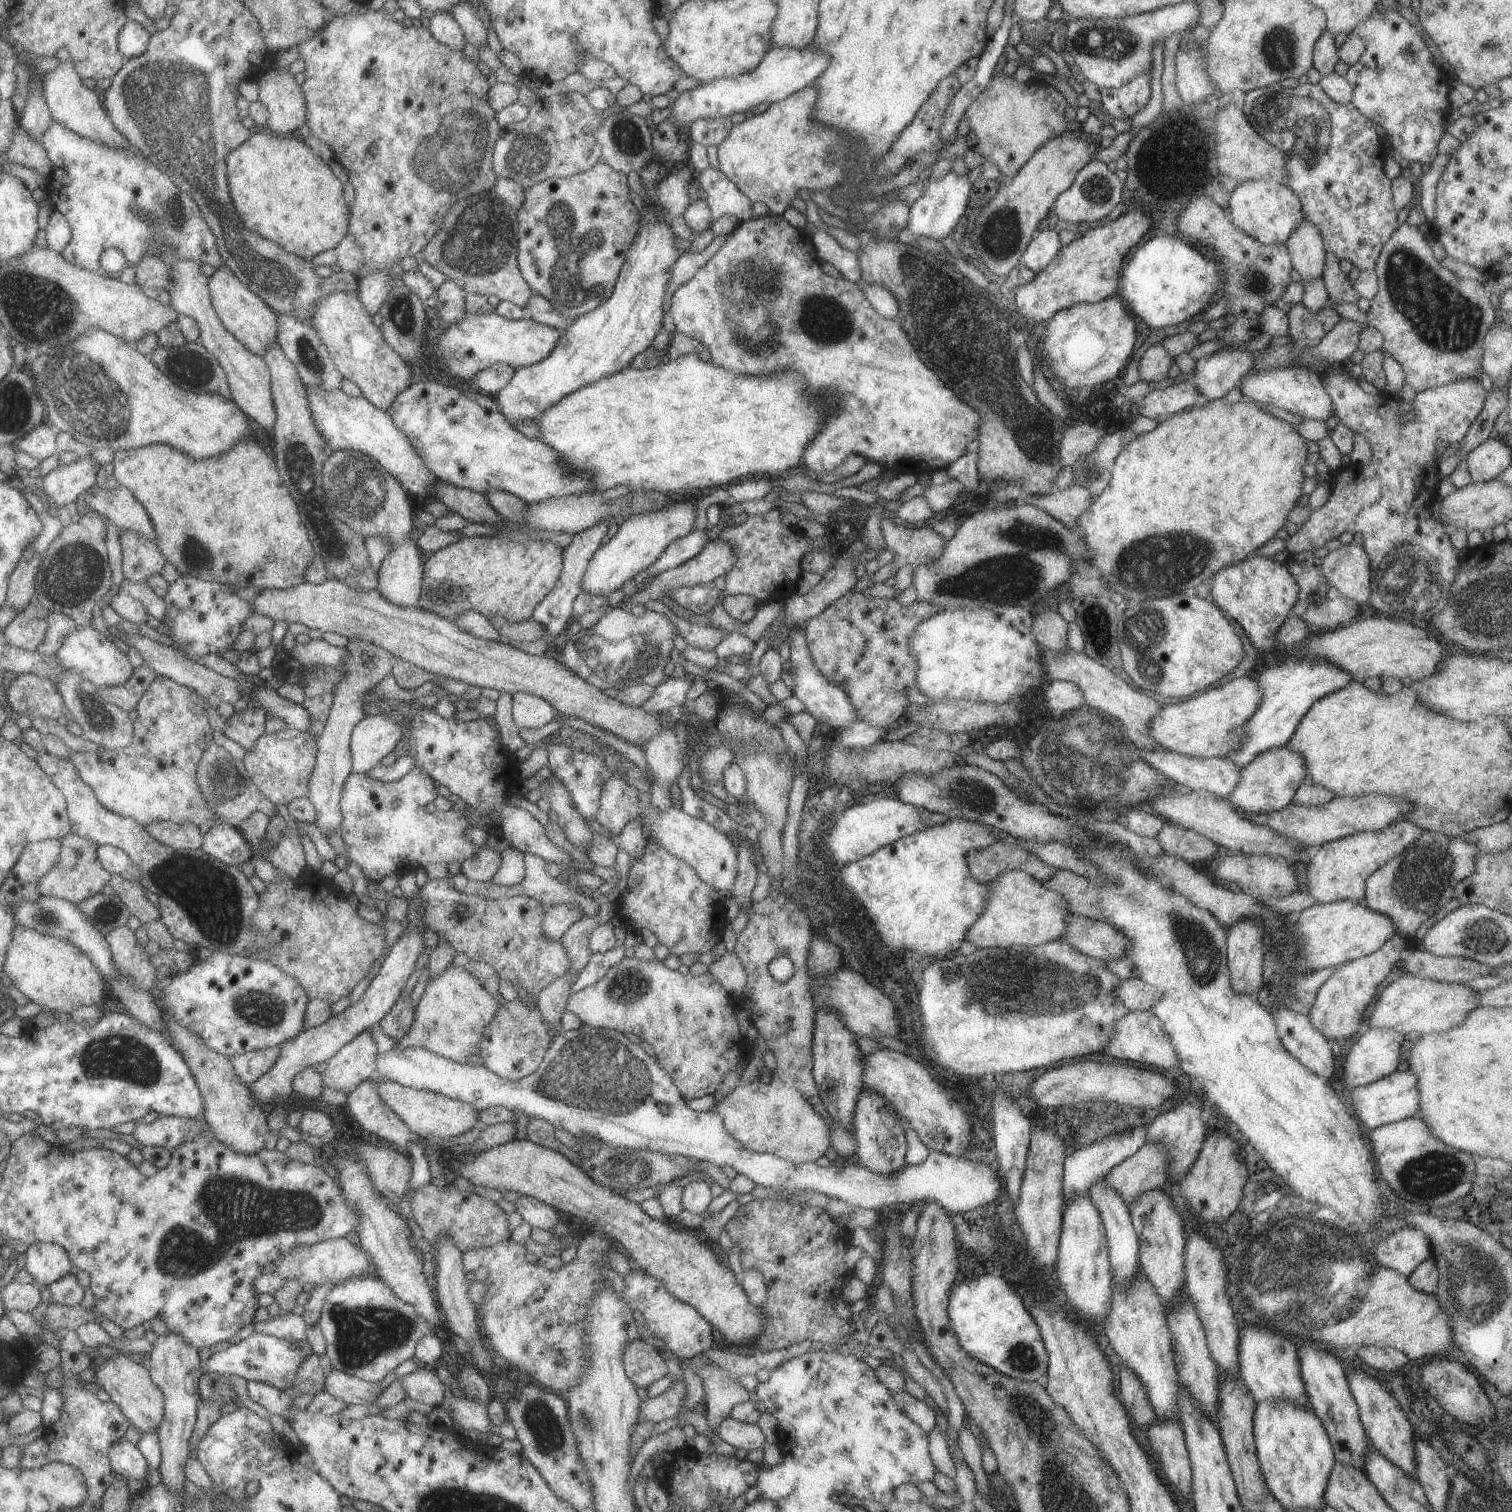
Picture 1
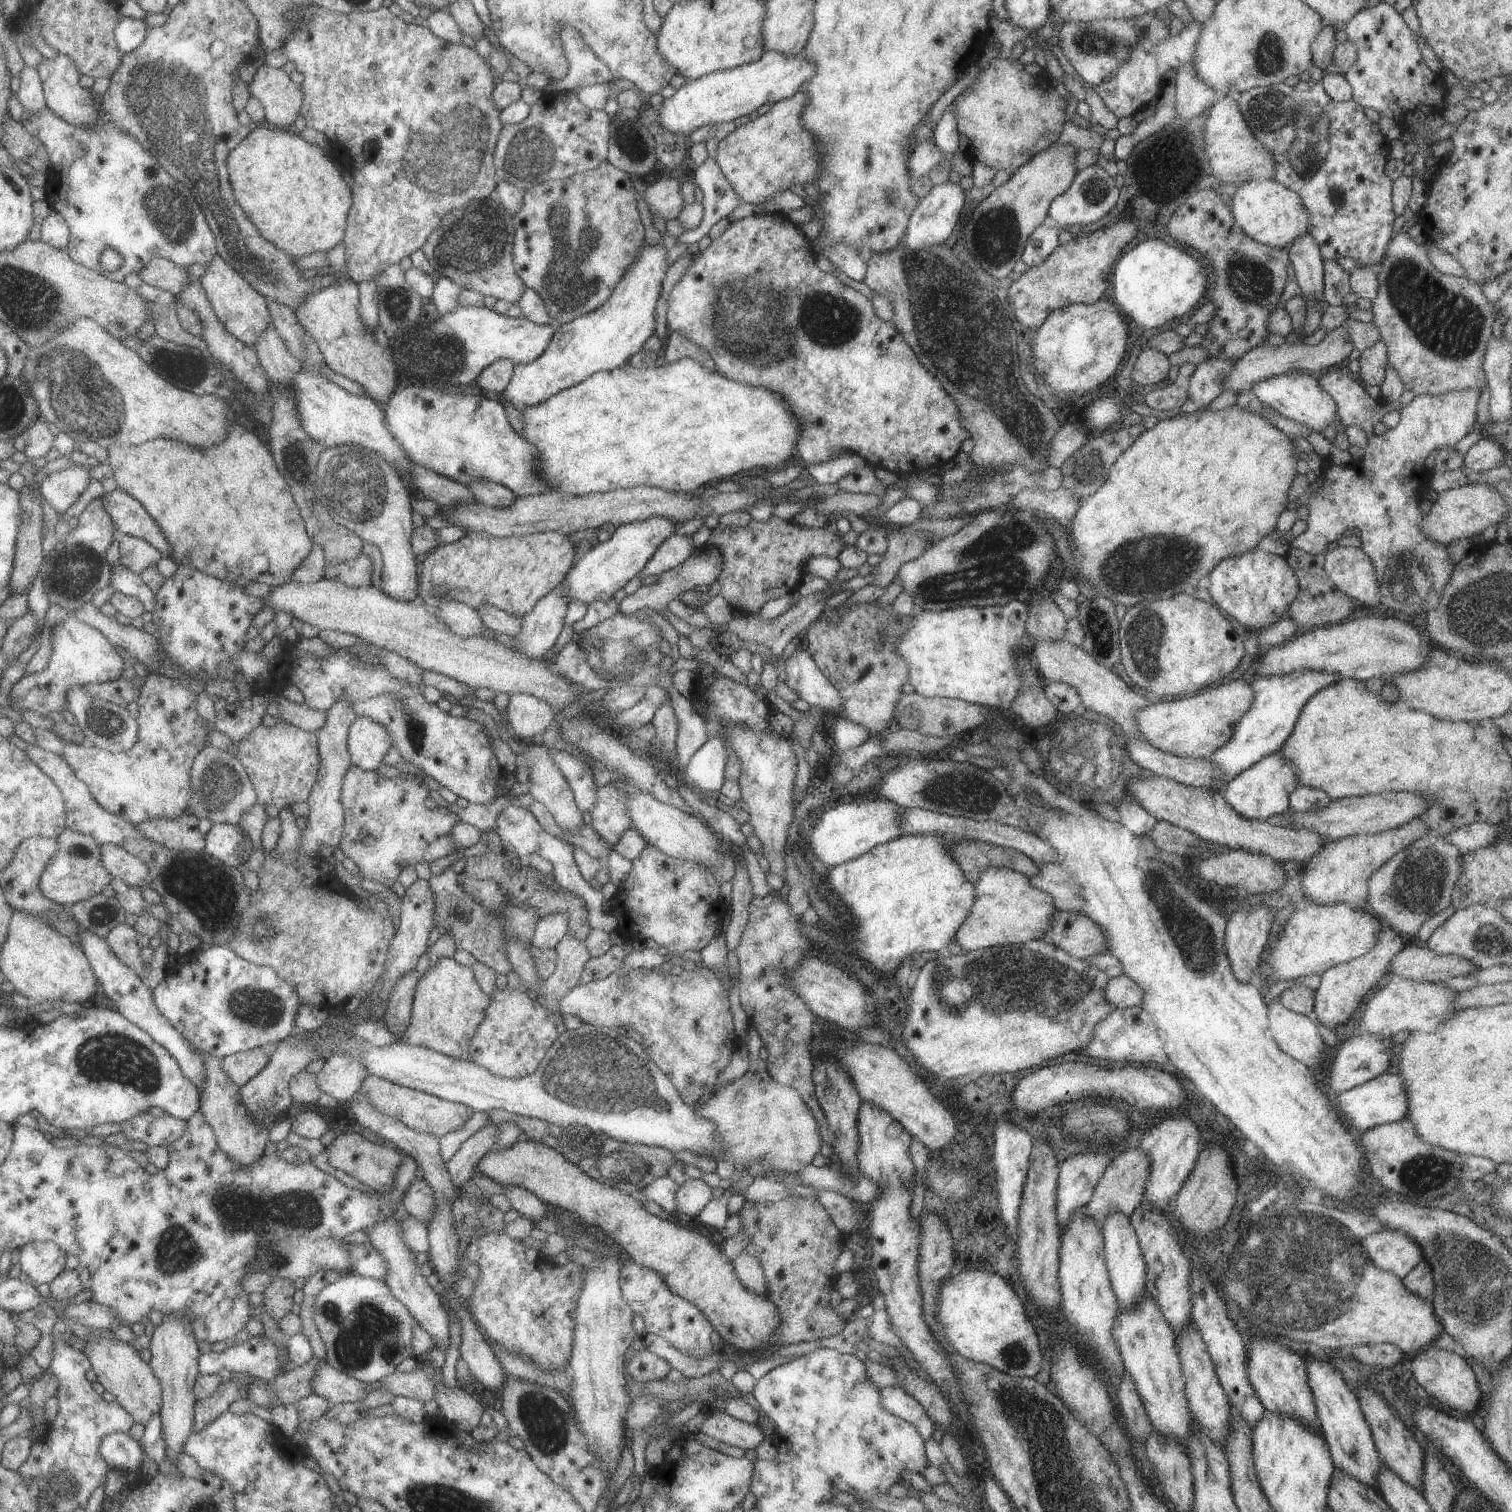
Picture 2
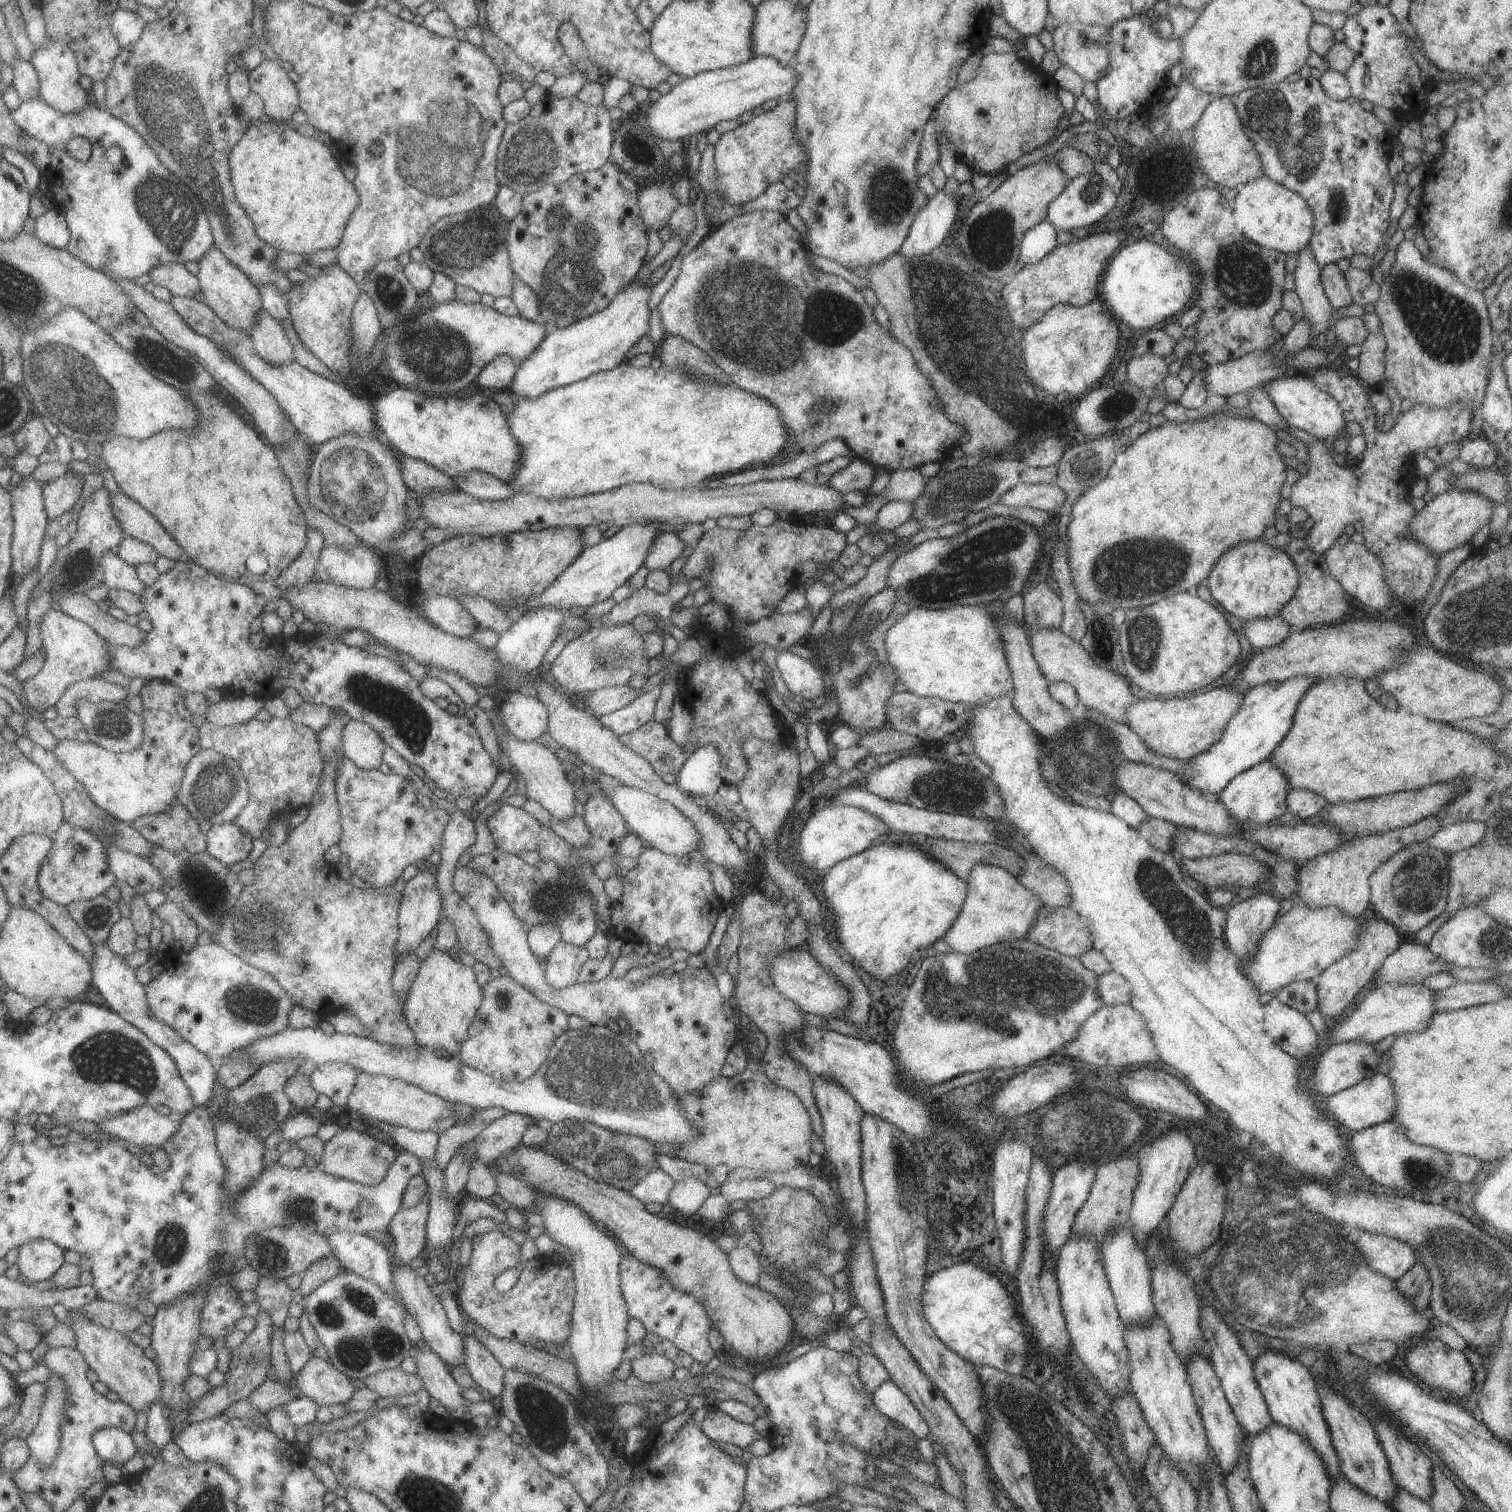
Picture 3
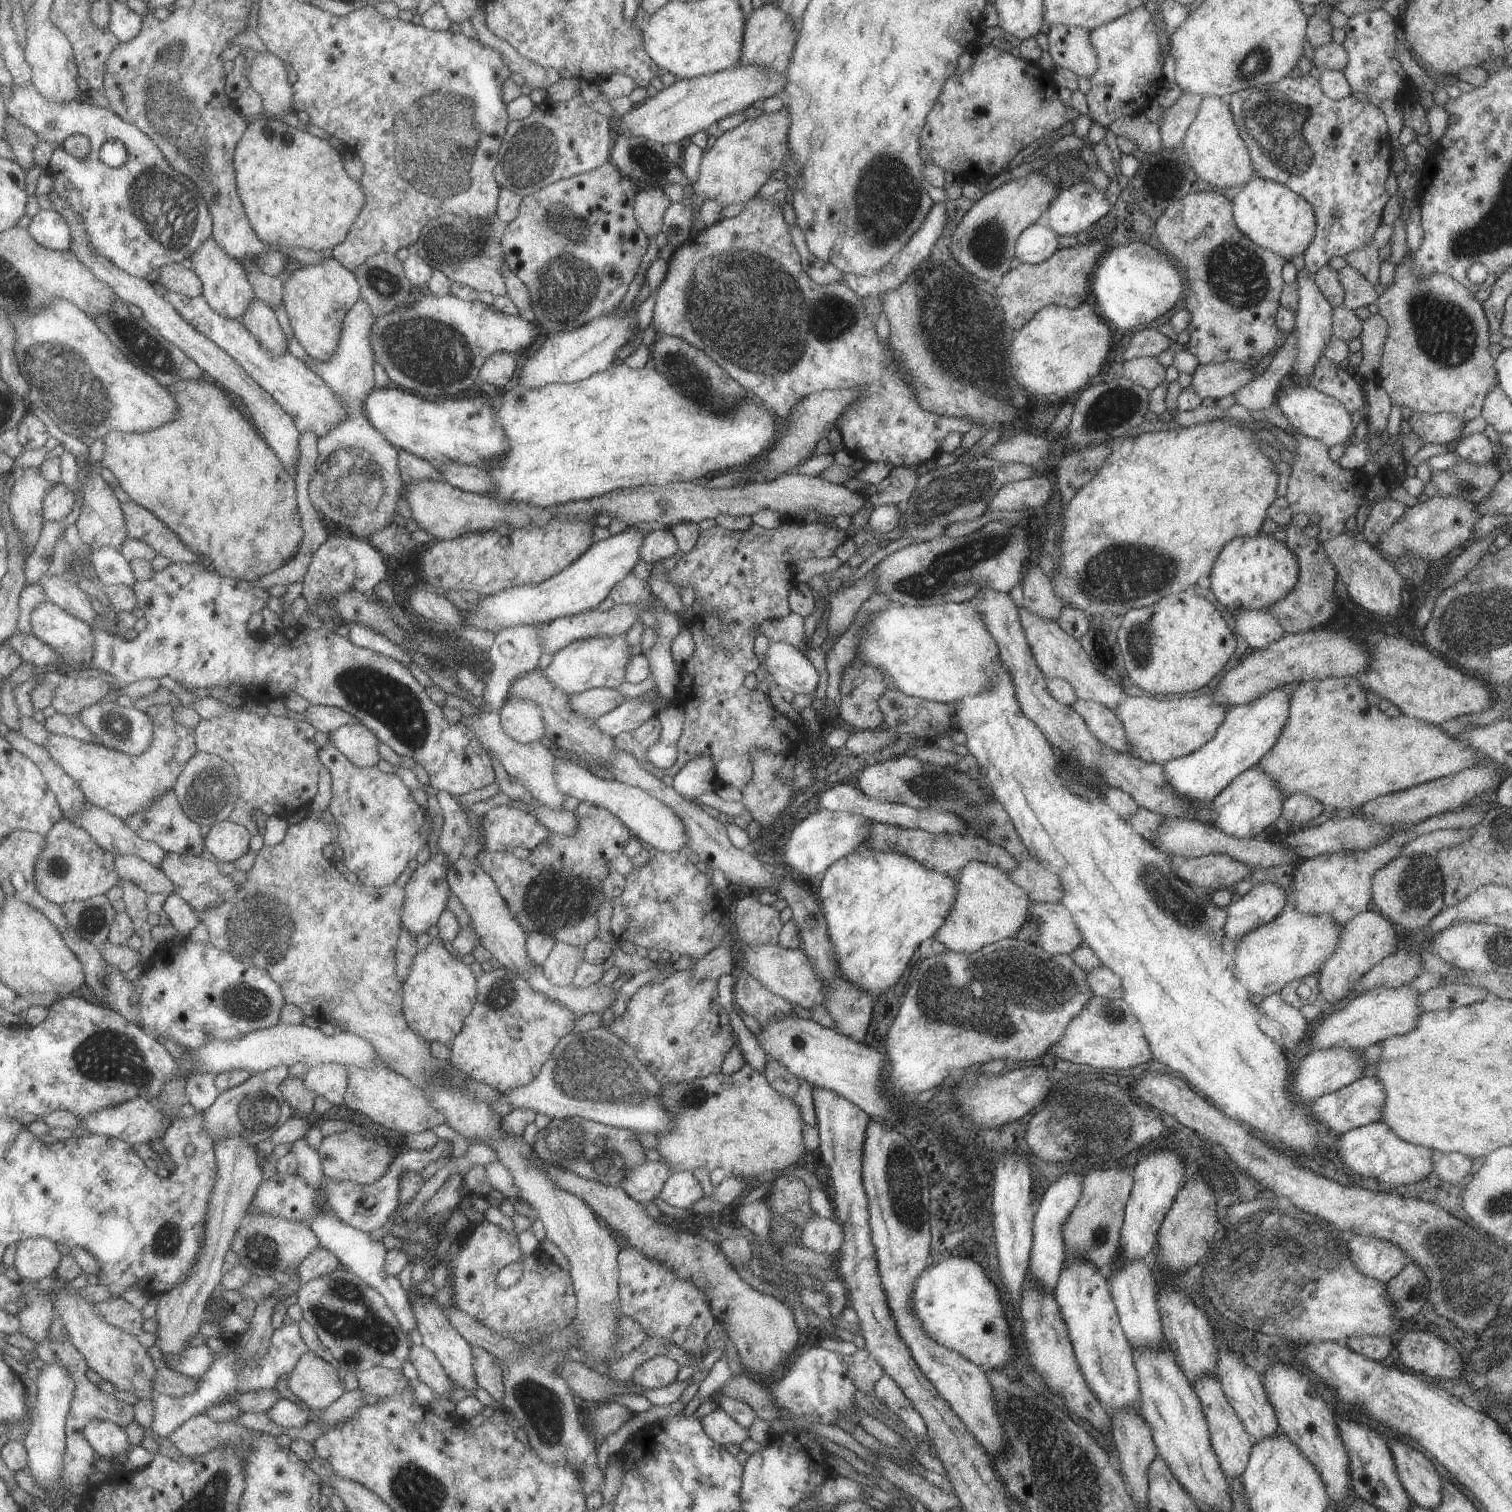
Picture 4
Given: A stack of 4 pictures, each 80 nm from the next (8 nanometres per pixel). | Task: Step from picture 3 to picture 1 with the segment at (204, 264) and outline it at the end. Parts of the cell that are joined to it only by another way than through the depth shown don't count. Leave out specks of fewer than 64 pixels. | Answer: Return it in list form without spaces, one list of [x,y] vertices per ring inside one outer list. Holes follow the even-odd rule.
[[[218,266],[214,274],[208,278],[208,288],[213,308],[222,325],[239,342],[242,342],[250,352],[264,356],[270,344],[277,342],[278,315],[277,313],[254,292],[251,292],[246,284],[242,284],[226,266]]]

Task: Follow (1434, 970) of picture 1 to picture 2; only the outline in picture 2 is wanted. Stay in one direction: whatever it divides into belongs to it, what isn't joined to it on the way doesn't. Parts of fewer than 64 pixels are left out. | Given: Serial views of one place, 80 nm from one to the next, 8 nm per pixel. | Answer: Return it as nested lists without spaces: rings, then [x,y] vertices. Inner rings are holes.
[[[1417,942],[1404,946],[1388,966],[1388,972],[1394,978],[1414,980],[1414,982],[1446,982],[1454,977],[1467,977],[1474,973],[1477,967],[1464,958],[1446,956],[1432,952],[1426,946]]]

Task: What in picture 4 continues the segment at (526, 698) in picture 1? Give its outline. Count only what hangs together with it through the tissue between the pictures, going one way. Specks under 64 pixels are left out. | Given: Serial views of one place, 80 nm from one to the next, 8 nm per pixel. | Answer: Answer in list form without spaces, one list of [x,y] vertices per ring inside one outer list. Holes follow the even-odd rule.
[[[509,696],[499,714],[502,730],[520,744],[545,739],[545,721],[536,702]]]

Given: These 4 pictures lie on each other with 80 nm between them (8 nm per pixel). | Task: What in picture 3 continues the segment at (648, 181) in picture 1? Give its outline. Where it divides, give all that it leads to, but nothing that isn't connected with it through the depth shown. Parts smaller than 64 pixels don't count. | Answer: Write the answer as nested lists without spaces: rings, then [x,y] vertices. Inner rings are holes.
[[[646,281],[629,282],[604,310],[549,332],[538,350],[530,358],[518,363],[508,392],[518,399],[535,399],[549,390],[568,386],[591,374],[606,372],[627,362],[628,350],[642,336],[648,335],[651,294],[652,287]]]

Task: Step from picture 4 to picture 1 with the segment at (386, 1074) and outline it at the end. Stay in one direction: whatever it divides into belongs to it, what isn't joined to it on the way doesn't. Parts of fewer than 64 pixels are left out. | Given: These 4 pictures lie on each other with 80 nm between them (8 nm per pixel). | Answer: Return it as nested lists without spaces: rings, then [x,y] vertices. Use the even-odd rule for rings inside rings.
[[[379,1077],[374,1080],[378,1086],[378,1096],[415,1134],[422,1137],[433,1135],[441,1139],[460,1136],[472,1130],[479,1121],[479,1112],[466,1102],[452,1100],[434,1092],[403,1087],[393,1081]]]

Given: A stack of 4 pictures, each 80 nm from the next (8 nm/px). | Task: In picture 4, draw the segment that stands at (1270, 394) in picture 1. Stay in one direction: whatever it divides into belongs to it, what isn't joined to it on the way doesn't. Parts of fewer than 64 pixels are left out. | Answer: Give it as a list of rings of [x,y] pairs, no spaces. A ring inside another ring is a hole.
[[[1285,381],[1277,394],[1278,406],[1282,410],[1283,416],[1286,416],[1290,425],[1297,432],[1306,437],[1312,437],[1324,445],[1331,448],[1335,445],[1348,444],[1354,437],[1354,426],[1352,416],[1344,404],[1335,400],[1332,396],[1323,394],[1322,391],[1313,388],[1312,384],[1308,386],[1296,386]]]

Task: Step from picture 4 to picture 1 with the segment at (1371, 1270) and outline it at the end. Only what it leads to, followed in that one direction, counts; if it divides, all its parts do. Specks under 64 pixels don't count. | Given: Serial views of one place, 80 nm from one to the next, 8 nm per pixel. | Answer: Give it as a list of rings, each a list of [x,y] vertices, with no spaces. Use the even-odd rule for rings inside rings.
[[[1407,1227],[1404,1230],[1384,1236],[1371,1246],[1377,1262],[1408,1277],[1418,1264],[1432,1257],[1430,1240],[1422,1230]]]

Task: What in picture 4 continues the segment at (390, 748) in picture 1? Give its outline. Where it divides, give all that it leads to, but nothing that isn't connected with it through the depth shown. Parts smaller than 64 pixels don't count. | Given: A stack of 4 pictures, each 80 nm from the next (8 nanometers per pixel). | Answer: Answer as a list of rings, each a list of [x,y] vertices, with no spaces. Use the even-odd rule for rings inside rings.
[[[362,724],[338,727],[329,733],[333,746],[354,766],[369,768],[380,763],[377,742],[381,742]]]

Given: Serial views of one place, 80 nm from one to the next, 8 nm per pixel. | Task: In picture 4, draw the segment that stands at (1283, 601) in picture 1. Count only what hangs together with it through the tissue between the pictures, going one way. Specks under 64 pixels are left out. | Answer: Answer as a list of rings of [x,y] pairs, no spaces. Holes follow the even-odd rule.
[[[1272,534],[1254,537],[1240,536],[1230,540],[1220,552],[1211,571],[1211,590],[1216,600],[1230,609],[1234,616],[1242,610],[1263,611],[1284,600],[1299,580],[1298,556],[1285,542],[1278,542]]]

